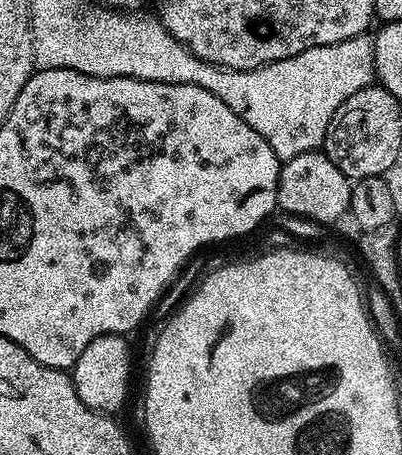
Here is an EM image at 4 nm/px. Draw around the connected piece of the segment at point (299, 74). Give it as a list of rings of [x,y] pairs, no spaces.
[[[161,23],[137,25],[133,31],[129,47],[146,55],[145,79],[191,84],[216,94],[232,114],[248,122],[248,126],[272,146],[282,162],[296,158],[296,154],[319,151],[326,143],[332,114],[336,114],[356,90],[371,87],[376,80],[374,41],[366,34],[332,46],[316,46],[262,68],[232,70],[196,58],[179,40],[168,35]]]

